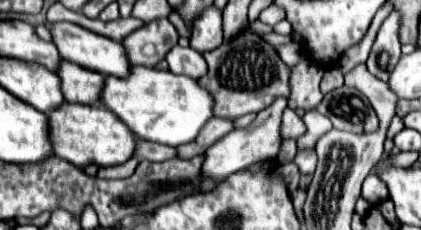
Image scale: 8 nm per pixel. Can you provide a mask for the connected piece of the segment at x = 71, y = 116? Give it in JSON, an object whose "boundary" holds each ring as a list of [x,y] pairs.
{"boundary":[[[68,101],[58,105],[58,109],[48,115],[48,135],[52,139],[54,155],[78,167],[86,167],[90,163],[100,167],[120,165],[132,157],[132,145],[136,145],[132,131],[106,107],[76,105]]]}

